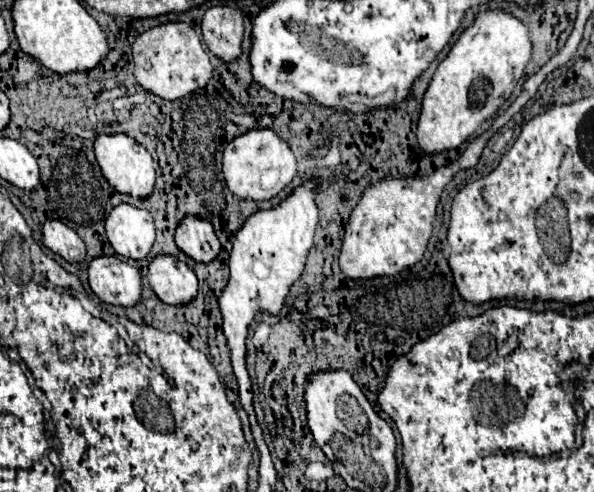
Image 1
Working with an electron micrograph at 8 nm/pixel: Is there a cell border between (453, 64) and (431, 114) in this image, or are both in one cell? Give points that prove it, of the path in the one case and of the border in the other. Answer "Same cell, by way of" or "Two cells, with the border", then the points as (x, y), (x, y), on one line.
Same cell, by way of (438, 103), (429, 112)

